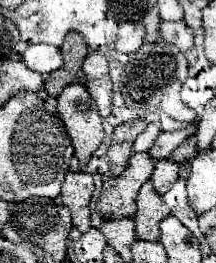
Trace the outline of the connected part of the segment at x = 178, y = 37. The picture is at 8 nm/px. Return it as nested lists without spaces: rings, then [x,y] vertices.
[[[184,21],[162,23],[160,25],[160,33],[162,33],[164,41],[176,45],[182,53],[186,53],[186,51],[190,51],[194,47],[194,33],[192,33],[192,29],[186,27]]]

